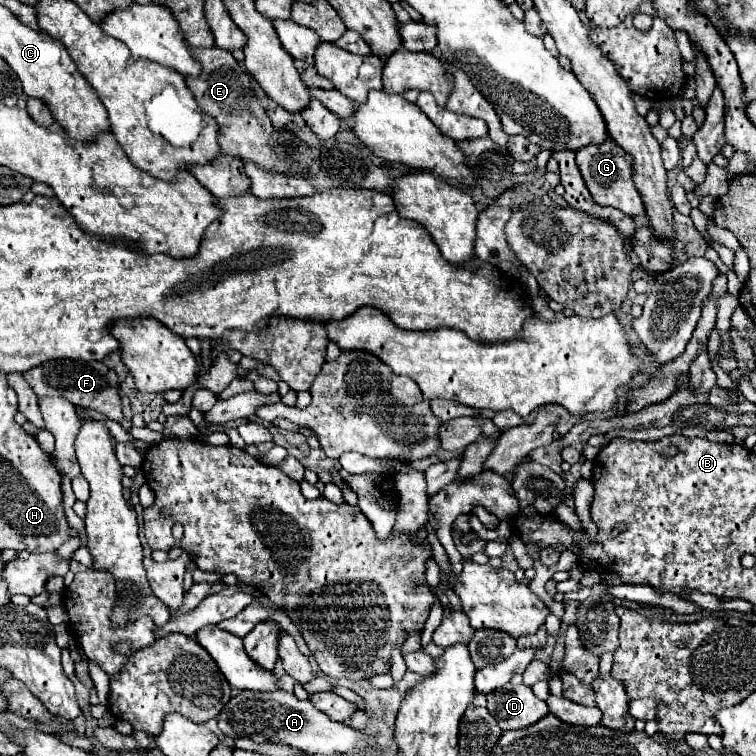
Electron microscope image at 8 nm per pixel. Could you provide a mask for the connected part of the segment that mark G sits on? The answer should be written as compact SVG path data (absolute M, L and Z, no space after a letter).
M605 141L603 145L589 145L577 153L577 167L585 179L587 189L591 191L595 203L599 205L609 205L619 211L623 211L629 217L645 215L645 207L641 201L639 191L633 185L631 179L631 167L633 159L615 143L615 141Z

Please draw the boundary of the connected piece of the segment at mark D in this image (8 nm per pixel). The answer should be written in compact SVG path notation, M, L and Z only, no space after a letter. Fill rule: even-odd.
M511 682L495 695L487 695L487 711L495 717L501 731L525 729L549 713L547 703L535 697L531 687Z

